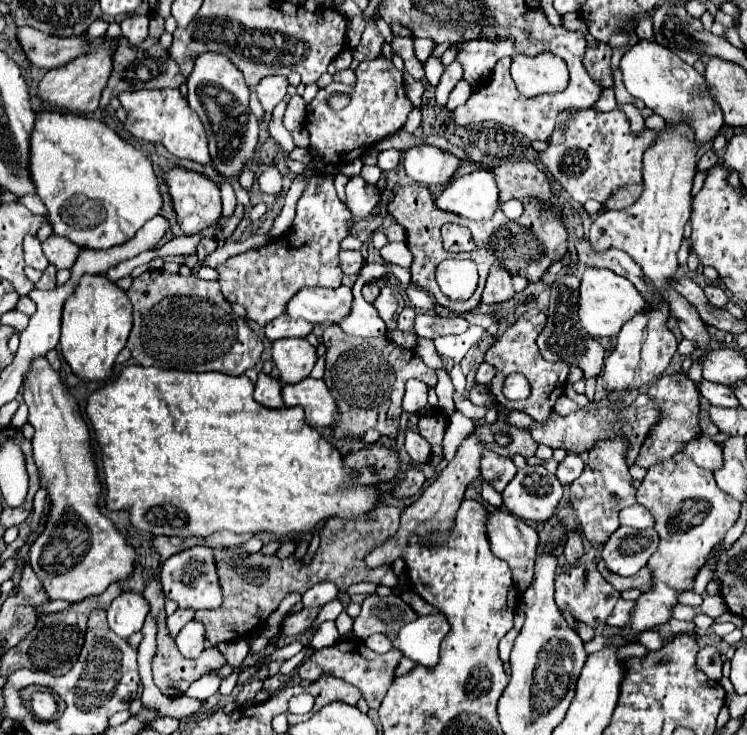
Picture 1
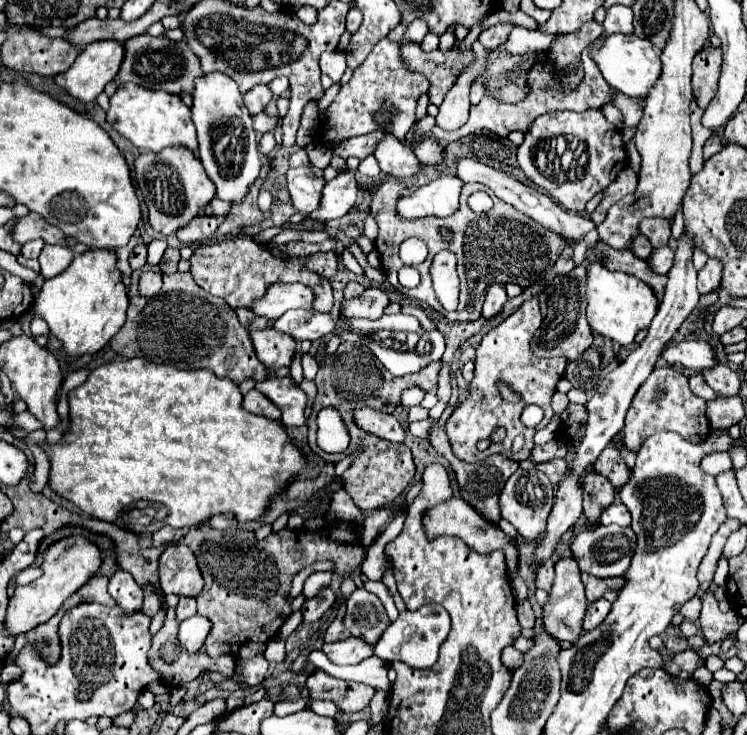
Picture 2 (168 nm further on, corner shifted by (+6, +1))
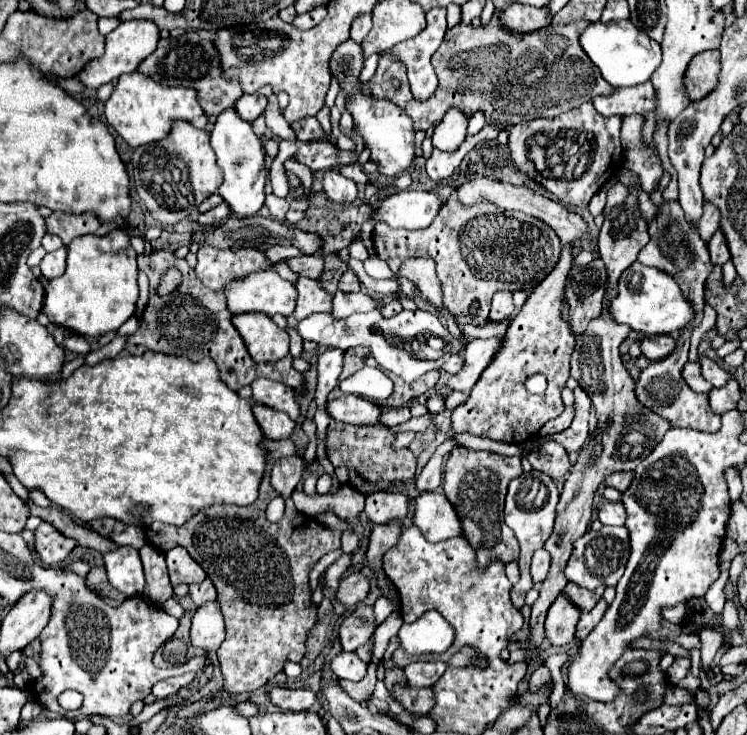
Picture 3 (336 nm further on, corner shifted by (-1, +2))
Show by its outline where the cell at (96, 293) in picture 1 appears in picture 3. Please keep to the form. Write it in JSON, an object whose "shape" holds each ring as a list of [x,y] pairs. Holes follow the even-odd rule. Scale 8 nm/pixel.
{"shape":[[[123,227],[109,231],[103,237],[97,235],[83,235],[73,239],[67,245],[67,269],[63,277],[51,279],[45,287],[45,305],[43,313],[51,319],[51,323],[61,325],[71,329],[77,335],[85,337],[99,337],[107,331],[117,331],[133,313],[135,313],[135,303],[139,297],[137,289],[137,253],[129,243],[129,233],[125,233]]]}

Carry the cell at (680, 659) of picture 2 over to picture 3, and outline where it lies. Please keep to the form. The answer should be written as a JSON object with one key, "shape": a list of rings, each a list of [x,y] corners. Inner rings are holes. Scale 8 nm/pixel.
{"shape":[[[677,657],[675,659],[675,663],[673,663],[673,667],[667,671],[667,677],[669,677],[669,681],[671,683],[677,683],[677,681],[681,681],[687,673],[689,673],[689,657]]]}

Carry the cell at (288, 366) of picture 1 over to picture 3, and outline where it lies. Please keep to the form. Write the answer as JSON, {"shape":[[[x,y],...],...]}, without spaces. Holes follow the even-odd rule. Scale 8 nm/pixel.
{"shape":[[[239,313],[231,319],[255,363],[273,363],[289,353],[287,331],[279,329],[265,313]]]}

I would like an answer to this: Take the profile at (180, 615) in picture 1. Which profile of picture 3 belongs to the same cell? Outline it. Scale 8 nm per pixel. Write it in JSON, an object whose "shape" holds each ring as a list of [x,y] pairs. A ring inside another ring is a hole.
{"shape":[[[209,577],[203,583],[193,583],[189,587],[189,593],[191,593],[191,599],[193,599],[193,603],[197,607],[203,605],[203,603],[207,603],[207,601],[215,601],[217,599],[217,591],[215,591],[213,581]]]}

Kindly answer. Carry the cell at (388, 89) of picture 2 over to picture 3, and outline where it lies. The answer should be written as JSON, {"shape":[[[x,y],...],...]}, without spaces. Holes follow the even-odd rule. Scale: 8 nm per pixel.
{"shape":[[[435,7],[427,13],[427,27],[409,41],[393,47],[393,55],[407,65],[407,75],[411,83],[413,97],[425,101],[437,89],[437,77],[431,65],[431,55],[439,49],[443,35],[447,31],[445,9]]]}

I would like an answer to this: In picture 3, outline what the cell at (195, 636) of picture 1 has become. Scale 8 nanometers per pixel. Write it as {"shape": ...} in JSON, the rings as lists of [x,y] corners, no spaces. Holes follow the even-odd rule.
{"shape":[[[209,601],[201,605],[191,623],[191,643],[207,653],[217,651],[225,639],[225,625],[223,613],[217,601]]]}

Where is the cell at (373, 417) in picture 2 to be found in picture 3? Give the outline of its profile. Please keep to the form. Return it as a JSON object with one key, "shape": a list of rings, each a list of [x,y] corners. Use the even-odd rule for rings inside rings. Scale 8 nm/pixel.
{"shape":[[[343,395],[339,399],[327,401],[325,411],[331,419],[351,425],[377,425],[381,413],[381,409],[375,403],[355,395]]]}

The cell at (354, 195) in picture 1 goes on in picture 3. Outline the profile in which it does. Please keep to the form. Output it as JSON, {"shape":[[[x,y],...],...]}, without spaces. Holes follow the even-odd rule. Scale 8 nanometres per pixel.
{"shape":[[[325,171],[323,175],[323,189],[327,193],[329,199],[337,201],[337,203],[351,203],[353,199],[357,199],[357,187],[351,179],[343,177],[339,171]]]}

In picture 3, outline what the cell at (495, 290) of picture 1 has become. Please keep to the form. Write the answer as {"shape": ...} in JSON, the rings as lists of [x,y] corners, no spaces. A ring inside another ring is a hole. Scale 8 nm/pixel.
{"shape":[[[497,291],[493,295],[493,303],[491,303],[491,321],[501,321],[505,317],[509,317],[513,313],[513,299],[511,299],[511,291]]]}

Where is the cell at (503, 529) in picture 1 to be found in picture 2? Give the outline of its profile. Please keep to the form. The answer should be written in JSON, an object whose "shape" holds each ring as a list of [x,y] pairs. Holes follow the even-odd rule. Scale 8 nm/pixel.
{"shape":[[[454,496],[448,502],[442,502],[440,506],[434,506],[424,514],[424,526],[426,526],[426,536],[436,538],[436,536],[458,536],[462,538],[472,550],[478,554],[490,554],[494,550],[502,550],[506,558],[506,566],[512,578],[518,578],[520,566],[518,566],[518,546],[512,542],[508,534],[502,532],[502,528],[490,520],[486,520],[474,506],[470,506],[464,498]]]}

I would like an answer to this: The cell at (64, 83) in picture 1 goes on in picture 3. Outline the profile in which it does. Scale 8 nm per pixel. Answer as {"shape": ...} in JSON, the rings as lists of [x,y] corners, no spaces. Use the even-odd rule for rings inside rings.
{"shape":[[[123,21],[113,33],[107,35],[105,55],[99,57],[97,61],[91,61],[77,77],[85,83],[87,89],[97,89],[103,83],[115,81],[123,73],[133,73],[137,71],[141,61],[157,49],[157,41],[159,41],[159,29],[157,25],[153,25],[153,21]]]}

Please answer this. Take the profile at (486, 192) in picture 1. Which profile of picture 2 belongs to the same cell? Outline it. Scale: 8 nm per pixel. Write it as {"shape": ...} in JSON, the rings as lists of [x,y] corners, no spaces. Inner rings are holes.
{"shape":[[[444,174],[426,186],[406,192],[398,200],[398,214],[404,218],[452,216],[460,208],[460,192],[464,182],[458,176]]]}

